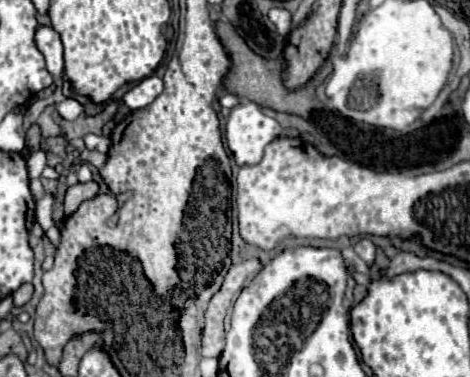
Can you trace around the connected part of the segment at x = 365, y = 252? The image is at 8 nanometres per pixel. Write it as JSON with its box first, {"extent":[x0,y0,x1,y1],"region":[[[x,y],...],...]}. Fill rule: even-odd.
{"extent":[354,239,376,267],"region":[[[362,239],[362,241],[358,241],[358,243],[354,245],[354,251],[368,263],[368,267],[372,267],[374,257],[376,257],[376,247],[372,245],[370,239]]]}

